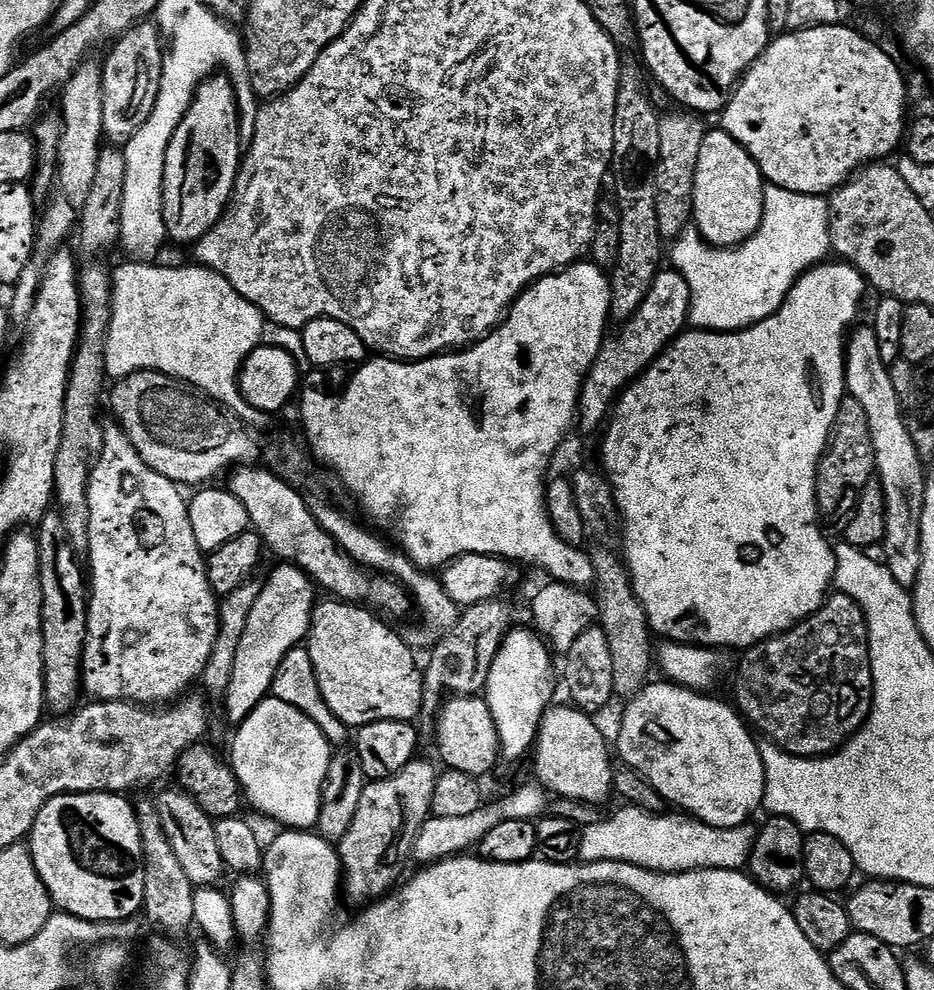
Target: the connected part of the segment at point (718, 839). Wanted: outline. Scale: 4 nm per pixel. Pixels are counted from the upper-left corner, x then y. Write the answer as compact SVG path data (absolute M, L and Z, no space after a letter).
M624 806L621 812L616 812L613 816L611 813L602 822L584 826L580 834L580 860L585 864L613 860L633 864L651 872L699 872L701 868L724 868L727 872L735 872L747 865L758 835L751 823L741 824L739 828L712 828L695 818L685 818L680 814L664 815L646 812L643 808Z

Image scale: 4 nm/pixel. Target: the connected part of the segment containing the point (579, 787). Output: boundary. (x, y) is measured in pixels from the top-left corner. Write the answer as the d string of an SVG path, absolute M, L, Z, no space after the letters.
M575 706L556 707L549 707L544 713L534 740L535 779L557 797L607 805L608 795L611 797L614 792L613 753L609 741L608 744L604 741L599 726L592 721L595 719L589 713Z

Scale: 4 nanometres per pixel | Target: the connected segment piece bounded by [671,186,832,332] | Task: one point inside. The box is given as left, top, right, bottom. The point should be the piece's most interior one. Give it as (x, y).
(730, 288)

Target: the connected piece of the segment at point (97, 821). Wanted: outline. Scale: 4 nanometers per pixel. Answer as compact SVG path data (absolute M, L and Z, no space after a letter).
M70 792L67 796L56 796L38 814L38 818L32 824L32 830L27 837L26 844L32 854L32 861L46 886L46 890L52 895L52 903L59 911L69 912L71 916L77 916L83 920L94 920L97 922L119 922L133 919L144 907L144 854L142 834L139 830L139 818L136 809L129 797L114 792Z

